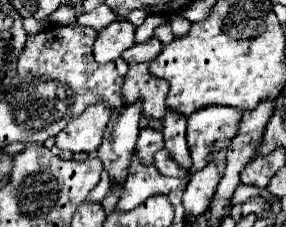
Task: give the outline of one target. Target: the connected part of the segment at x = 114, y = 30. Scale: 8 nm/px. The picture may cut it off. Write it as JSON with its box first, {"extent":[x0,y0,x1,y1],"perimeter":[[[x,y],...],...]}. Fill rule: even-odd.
{"extent":[94,18,134,62],"perimeter":[[[116,18],[104,30],[98,32],[94,44],[94,58],[96,62],[112,62],[132,44],[134,44],[134,26],[128,20]]]}

